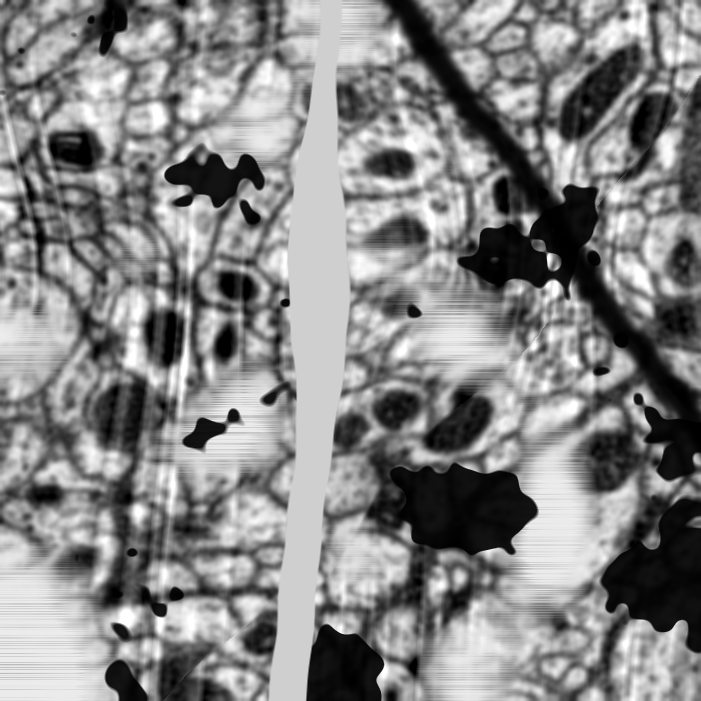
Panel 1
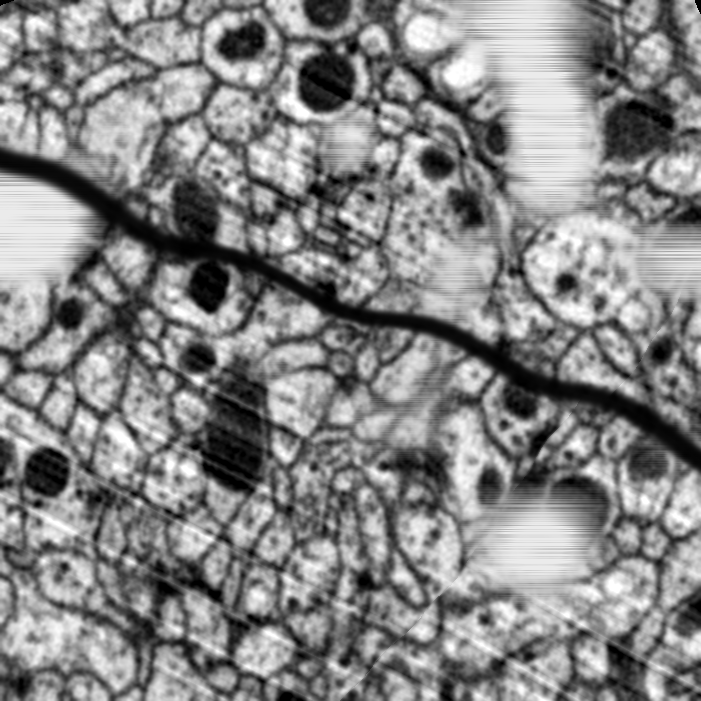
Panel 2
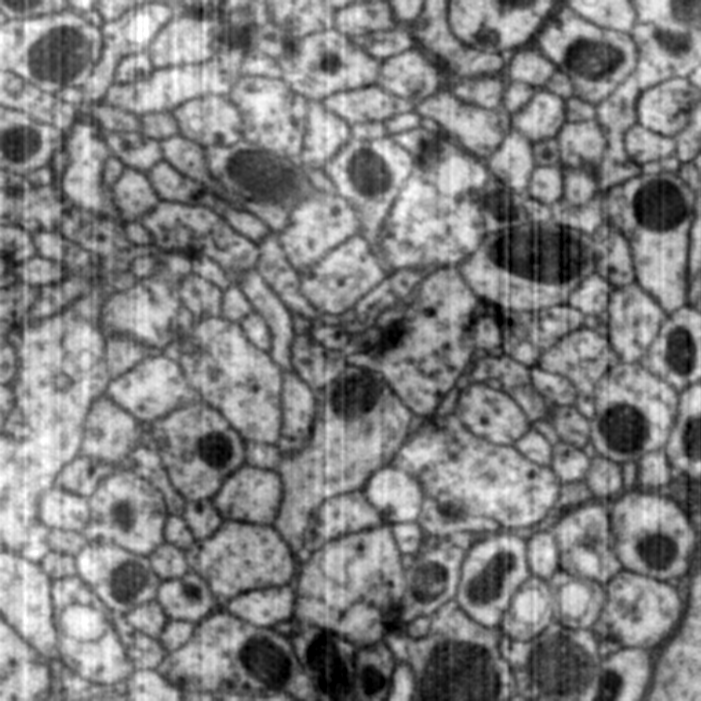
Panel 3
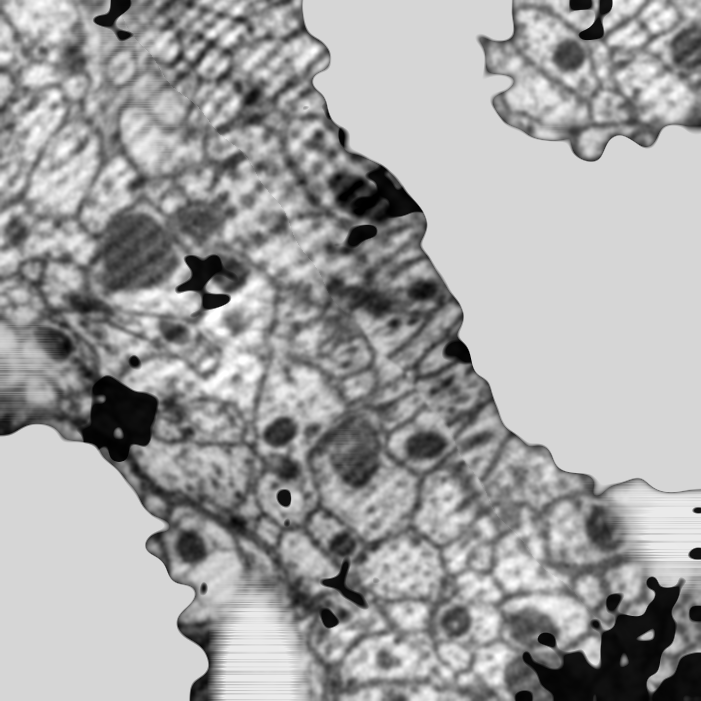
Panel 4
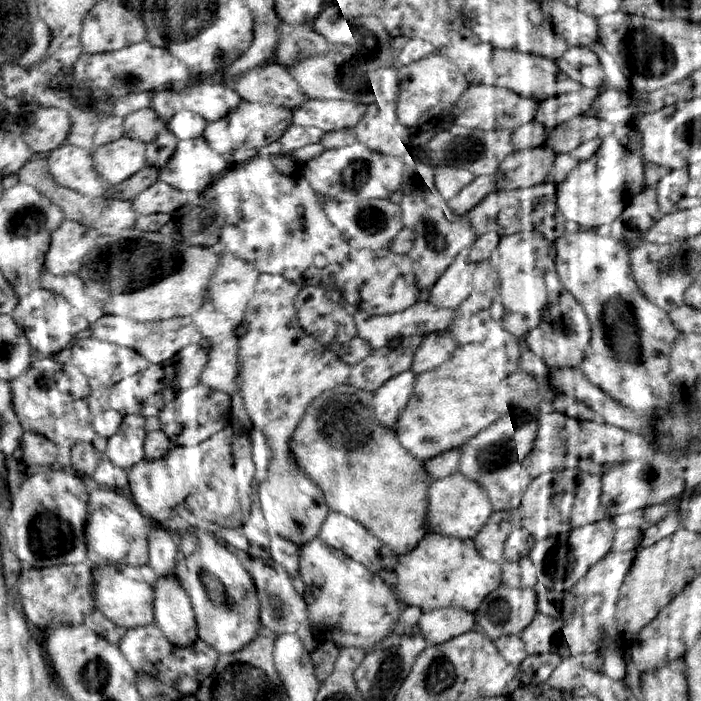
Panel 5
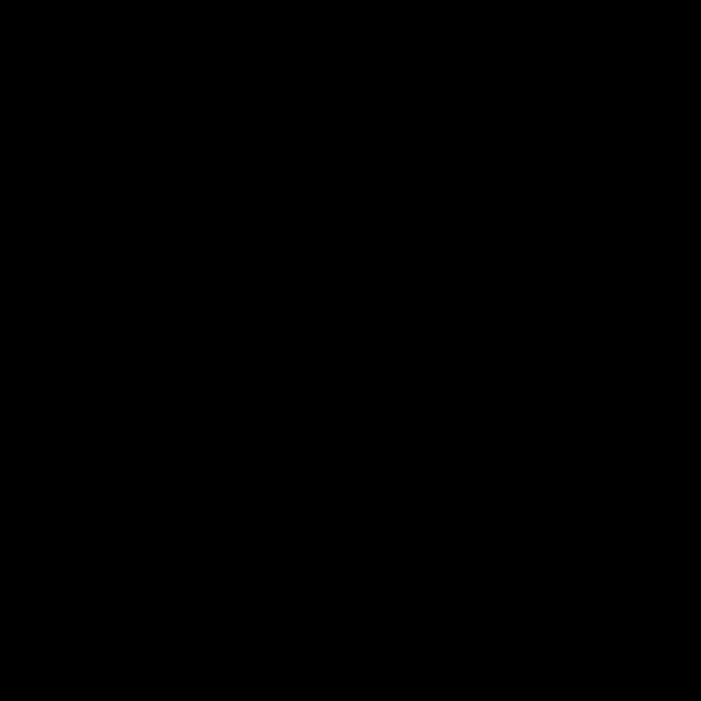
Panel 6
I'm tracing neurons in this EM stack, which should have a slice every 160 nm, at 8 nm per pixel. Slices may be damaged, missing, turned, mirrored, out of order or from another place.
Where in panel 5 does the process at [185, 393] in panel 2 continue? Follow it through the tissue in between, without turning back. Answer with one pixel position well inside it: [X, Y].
[384, 131]

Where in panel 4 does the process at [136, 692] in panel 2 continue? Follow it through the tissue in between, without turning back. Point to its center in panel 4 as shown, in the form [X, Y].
[657, 18]

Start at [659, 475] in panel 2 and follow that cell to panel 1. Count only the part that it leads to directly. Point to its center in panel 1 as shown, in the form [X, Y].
[187, 620]

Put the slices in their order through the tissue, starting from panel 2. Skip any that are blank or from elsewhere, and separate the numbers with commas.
2, 3, 5, 4, 1

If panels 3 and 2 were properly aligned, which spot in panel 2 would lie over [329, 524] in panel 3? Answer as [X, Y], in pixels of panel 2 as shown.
[522, 315]

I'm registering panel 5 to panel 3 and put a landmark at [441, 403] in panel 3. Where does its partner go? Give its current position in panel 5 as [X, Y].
[250, 409]

